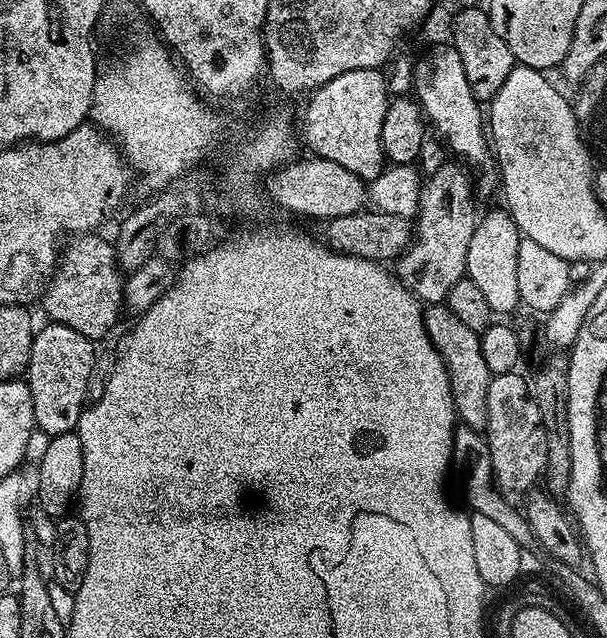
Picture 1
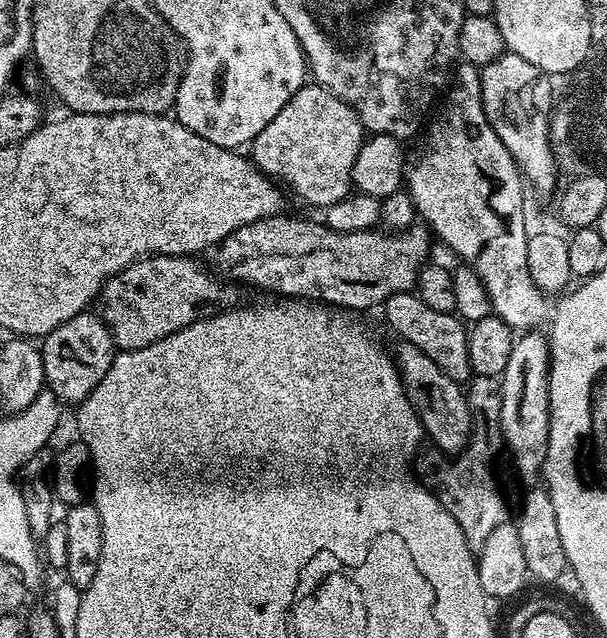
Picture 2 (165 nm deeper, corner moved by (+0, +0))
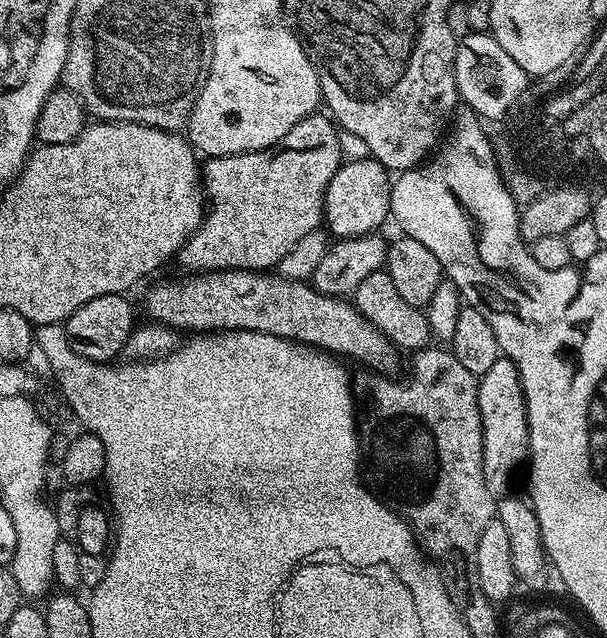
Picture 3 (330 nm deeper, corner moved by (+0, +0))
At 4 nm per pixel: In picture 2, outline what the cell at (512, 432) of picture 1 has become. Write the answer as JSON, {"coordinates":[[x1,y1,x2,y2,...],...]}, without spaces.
{"coordinates":[[495,376,471,377,466,393,474,413,474,432,470,444,463,452,453,455,452,460,445,468,436,468,432,472,431,491,446,506,448,513,455,518,458,526,462,526,466,542,474,550,479,550,490,538,490,530,494,526,509,523,508,504,504,501,504,492,496,481,496,472,492,469,492,460,483,456,476,448,488,452,492,448,492,439,499,437,500,433,500,382]]}

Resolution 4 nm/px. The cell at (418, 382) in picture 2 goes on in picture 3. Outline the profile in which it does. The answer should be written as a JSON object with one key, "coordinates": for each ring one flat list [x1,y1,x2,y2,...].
{"coordinates":[[226,270,180,274,177,280,164,280,161,284,154,285,144,300,144,308,148,311,149,321,164,324,167,328,179,330,181,333,188,332,184,334,207,334,217,330,265,332,342,358,348,356,380,372,393,371,392,368,398,362,396,346,366,319,351,301,343,297,324,295,303,280,286,280,279,274,269,274,267,271]]}

